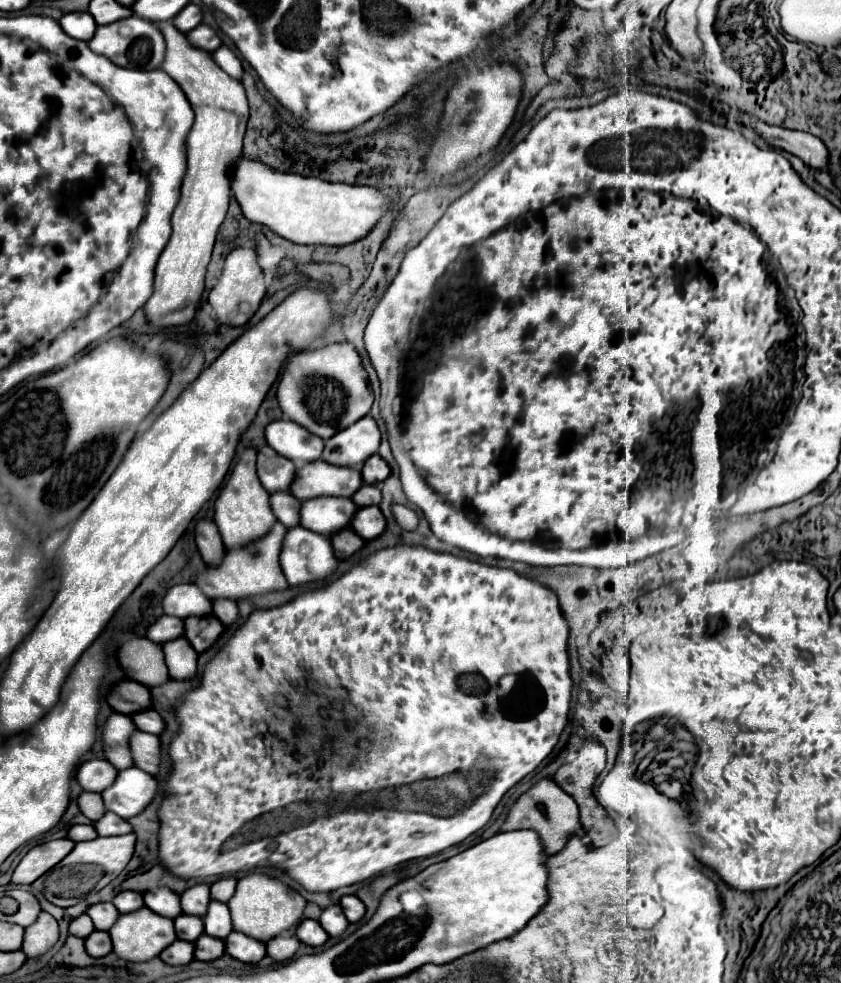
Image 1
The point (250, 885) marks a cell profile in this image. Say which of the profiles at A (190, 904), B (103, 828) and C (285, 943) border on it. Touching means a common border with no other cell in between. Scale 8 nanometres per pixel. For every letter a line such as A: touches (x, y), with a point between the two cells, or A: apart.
A: apart
B: apart
C: touches (277, 935)

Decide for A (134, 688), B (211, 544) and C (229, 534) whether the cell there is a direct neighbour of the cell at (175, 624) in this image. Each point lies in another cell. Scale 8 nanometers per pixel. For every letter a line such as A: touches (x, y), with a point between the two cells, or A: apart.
A: apart
B: apart
C: apart

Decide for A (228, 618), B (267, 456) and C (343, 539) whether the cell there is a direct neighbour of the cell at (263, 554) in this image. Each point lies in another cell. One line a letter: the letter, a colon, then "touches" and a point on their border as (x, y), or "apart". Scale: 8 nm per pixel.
A: touches (225, 598)
B: apart
C: apart

